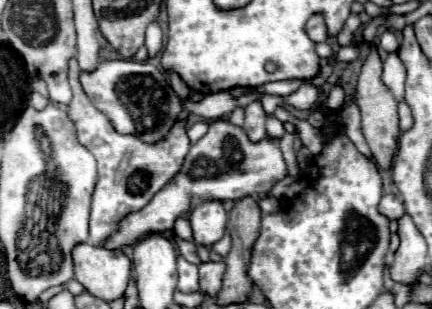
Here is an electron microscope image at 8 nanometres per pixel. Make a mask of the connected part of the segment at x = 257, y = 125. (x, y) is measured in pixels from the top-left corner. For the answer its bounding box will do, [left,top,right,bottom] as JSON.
[244,101,266,143]

